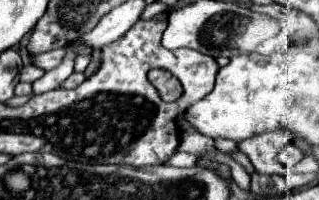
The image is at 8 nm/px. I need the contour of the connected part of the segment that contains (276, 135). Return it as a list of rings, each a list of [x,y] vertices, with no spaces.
[[[276,129],[276,131],[268,131],[262,135],[256,135],[252,139],[246,139],[242,143],[238,143],[240,151],[246,153],[256,169],[256,173],[262,175],[290,175],[292,171],[284,165],[278,163],[278,153],[280,149],[290,143],[294,139],[294,133],[290,133],[288,129]]]

